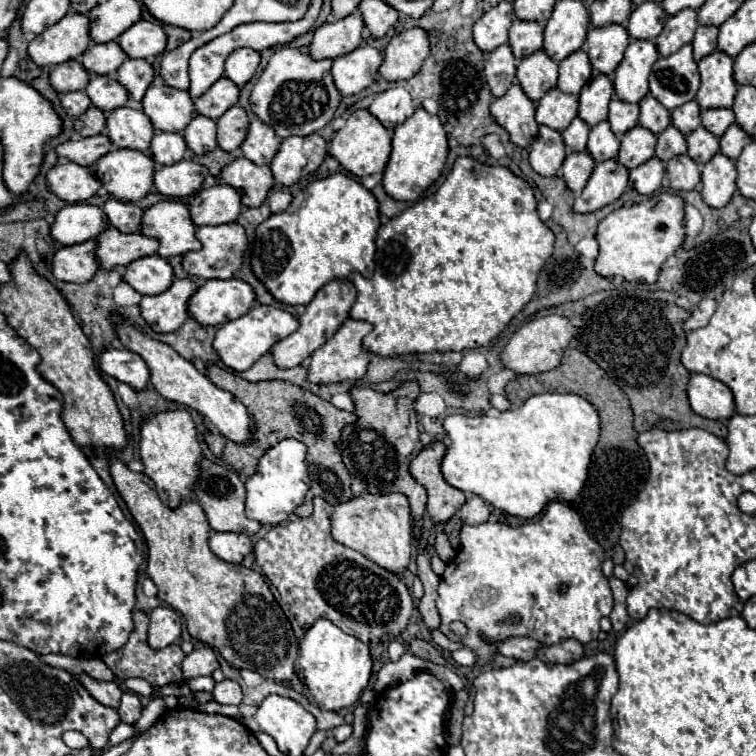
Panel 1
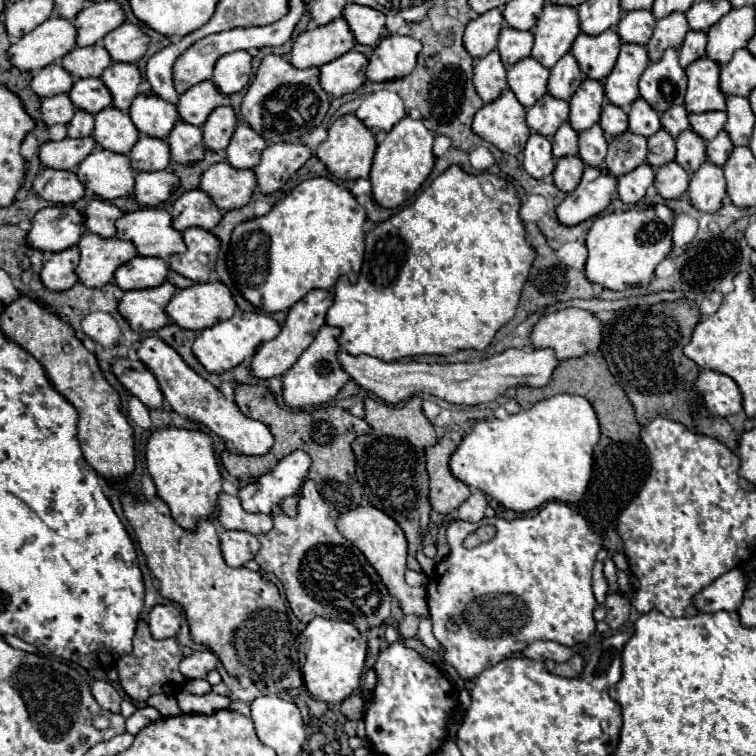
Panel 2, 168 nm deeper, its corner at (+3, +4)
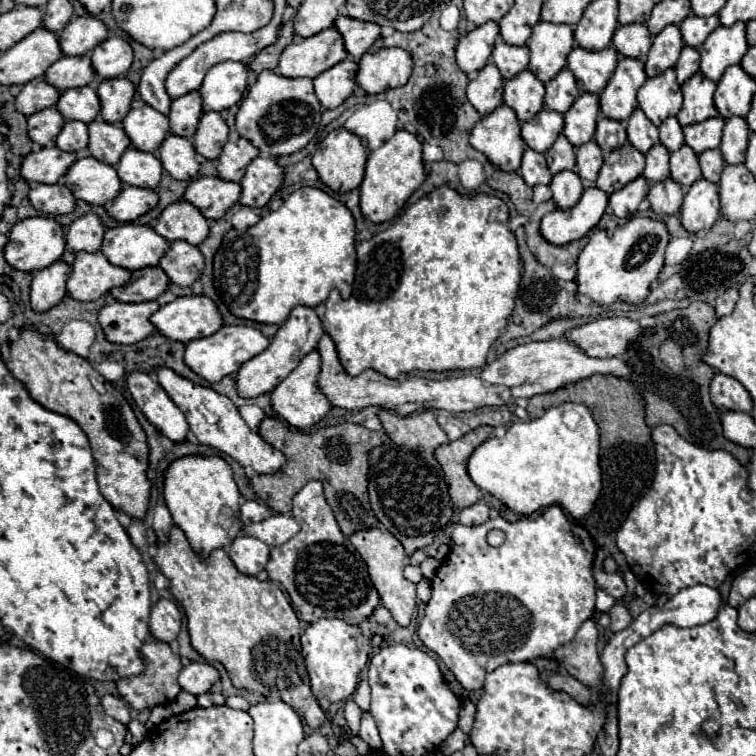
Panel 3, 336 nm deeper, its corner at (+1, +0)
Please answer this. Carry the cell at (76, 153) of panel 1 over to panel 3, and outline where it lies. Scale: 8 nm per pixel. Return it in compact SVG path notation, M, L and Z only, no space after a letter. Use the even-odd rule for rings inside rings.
M44 146L44 148L36 148L24 158L20 172L28 182L58 184L74 162L76 162L74 152L64 152L58 148Z

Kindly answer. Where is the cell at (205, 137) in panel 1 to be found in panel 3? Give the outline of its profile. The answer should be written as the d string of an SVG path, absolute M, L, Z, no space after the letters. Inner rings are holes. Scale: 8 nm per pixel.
M168 134L158 150L158 156L164 170L168 170L176 180L192 180L200 170L194 144L188 138Z

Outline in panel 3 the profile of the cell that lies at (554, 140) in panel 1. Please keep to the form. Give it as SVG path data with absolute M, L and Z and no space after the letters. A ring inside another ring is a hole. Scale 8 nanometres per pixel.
M526 148L524 156L522 156L522 166L520 166L522 178L528 186L536 186L536 184L548 184L552 180L550 170L546 170L546 158L544 154L538 154L536 150Z

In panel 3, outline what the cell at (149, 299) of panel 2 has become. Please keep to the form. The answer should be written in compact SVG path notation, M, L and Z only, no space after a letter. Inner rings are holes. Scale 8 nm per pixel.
M158 300L150 302L110 302L100 314L98 322L102 324L106 338L116 344L136 344L142 338L148 338L154 332L150 316L160 308Z

